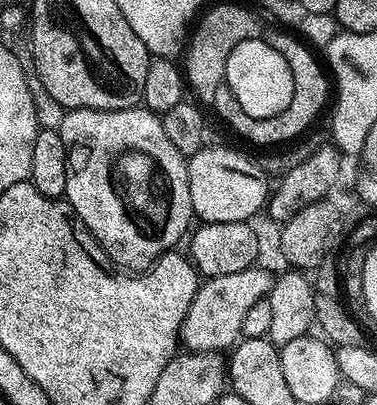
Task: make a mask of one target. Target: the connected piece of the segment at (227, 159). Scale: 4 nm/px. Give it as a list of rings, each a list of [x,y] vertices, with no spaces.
[[[221,146],[204,147],[187,163],[189,175],[189,199],[192,214],[200,222],[233,223],[250,222],[255,212],[267,204],[269,184],[263,173],[243,153],[235,149],[222,149]]]

